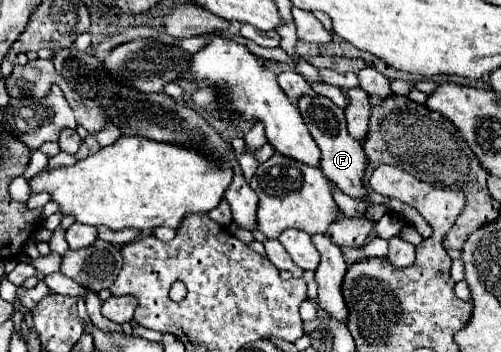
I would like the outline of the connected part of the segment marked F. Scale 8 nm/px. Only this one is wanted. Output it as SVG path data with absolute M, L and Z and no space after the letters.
M300 96L298 98L298 110L314 138L314 142L318 144L322 156L320 156L320 170L324 172L324 176L328 180L332 180L336 186L342 188L342 192L346 192L348 196L356 198L356 200L364 200L364 186L362 186L362 176L364 176L364 168L366 168L366 156L364 150L360 146L358 140L354 140L348 134L346 128L346 118L344 118L344 110L338 108L330 98L326 96Z

